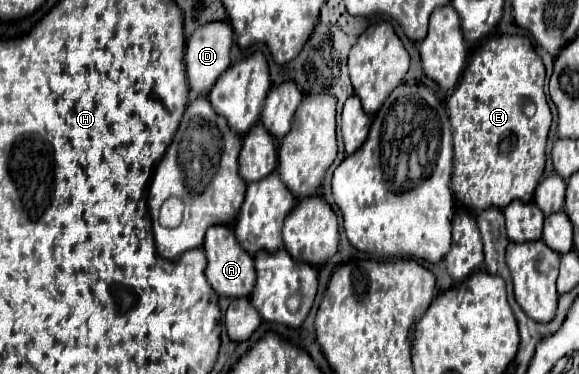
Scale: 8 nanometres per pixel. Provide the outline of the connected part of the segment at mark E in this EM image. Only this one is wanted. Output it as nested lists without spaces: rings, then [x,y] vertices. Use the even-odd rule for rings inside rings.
[[[499,35],[487,39],[479,47],[479,51],[469,59],[459,85],[447,99],[455,145],[455,169],[451,179],[451,191],[455,193],[457,201],[473,213],[491,207],[505,209],[515,199],[523,203],[529,203],[533,199],[535,187],[539,185],[545,171],[545,145],[553,119],[543,85],[545,65],[541,57],[535,53],[531,41],[523,35]],[[525,101],[531,101],[537,107],[537,113],[531,119],[523,113]]]

